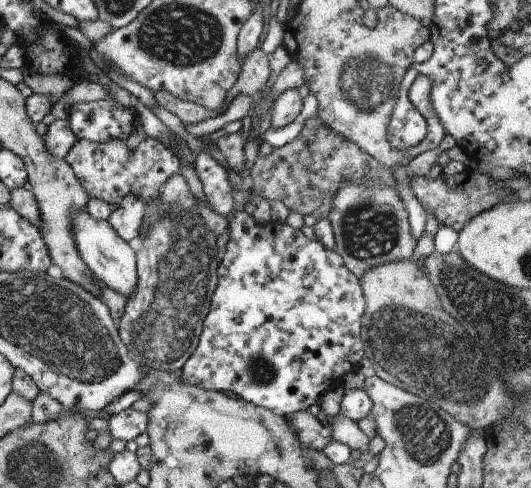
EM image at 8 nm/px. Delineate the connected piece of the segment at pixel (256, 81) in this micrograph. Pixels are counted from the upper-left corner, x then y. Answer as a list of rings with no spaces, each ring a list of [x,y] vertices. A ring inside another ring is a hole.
[[[258,47],[252,52],[248,52],[239,65],[240,72],[237,80],[232,88],[226,92],[226,105],[237,95],[245,94],[251,98],[260,95],[260,91],[264,89],[270,74],[268,68],[267,54],[264,54]]]

